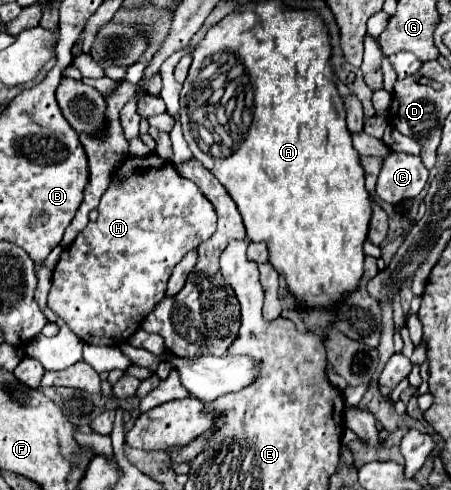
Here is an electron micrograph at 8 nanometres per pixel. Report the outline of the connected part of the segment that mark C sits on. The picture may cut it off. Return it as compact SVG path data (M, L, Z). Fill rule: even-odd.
M392 152L386 156L380 170L376 194L390 204L400 204L404 200L416 198L422 192L426 178L428 170L424 168L420 156Z

